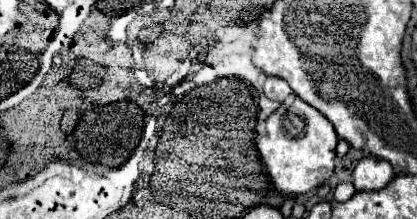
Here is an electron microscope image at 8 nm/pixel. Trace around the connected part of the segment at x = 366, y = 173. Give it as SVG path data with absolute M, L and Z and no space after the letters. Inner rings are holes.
M363 157L353 169L353 185L357 191L367 189L383 189L389 181L393 181L393 167L385 159Z

